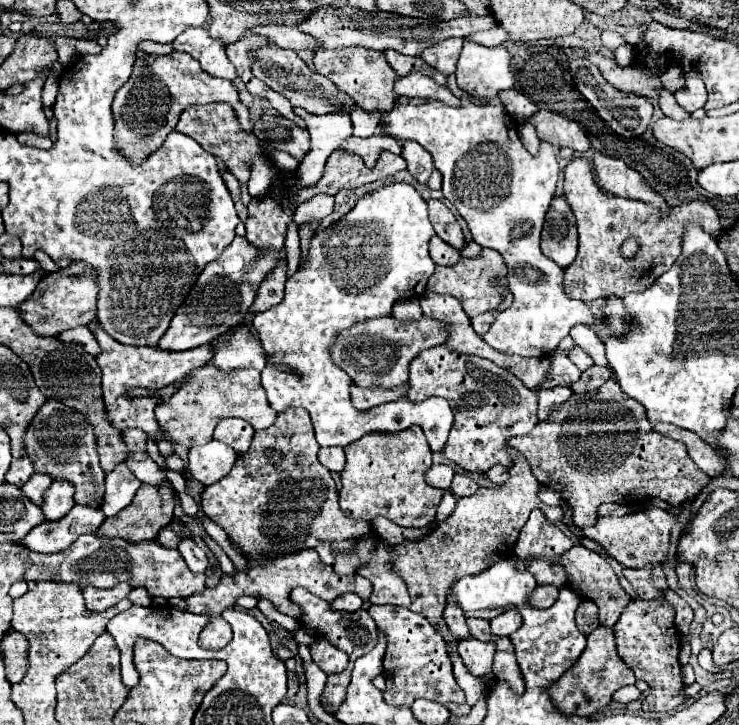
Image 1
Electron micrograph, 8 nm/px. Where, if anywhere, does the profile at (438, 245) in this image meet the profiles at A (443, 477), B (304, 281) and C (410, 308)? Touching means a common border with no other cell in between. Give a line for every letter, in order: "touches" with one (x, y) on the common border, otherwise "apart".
A: apart
B: touches (429, 253)
C: apart

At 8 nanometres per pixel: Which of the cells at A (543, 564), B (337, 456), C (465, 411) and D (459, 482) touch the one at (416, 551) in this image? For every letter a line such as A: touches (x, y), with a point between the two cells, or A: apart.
A: touches (521, 529)
B: apart
C: touches (514, 457)
D: touches (468, 496)

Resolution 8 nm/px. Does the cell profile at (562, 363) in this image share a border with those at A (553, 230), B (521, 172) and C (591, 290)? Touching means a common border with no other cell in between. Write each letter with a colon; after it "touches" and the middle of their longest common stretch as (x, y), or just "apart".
A: apart
B: touches (557, 344)
C: apart

